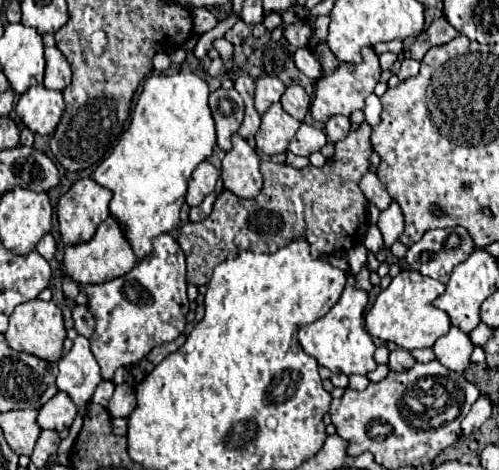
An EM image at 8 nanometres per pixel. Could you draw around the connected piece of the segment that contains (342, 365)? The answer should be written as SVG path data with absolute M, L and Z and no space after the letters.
M353 277L347 279L347 285L339 297L339 301L331 307L331 311L299 329L299 343L303 351L319 361L319 365L331 369L333 373L345 373L345 375L367 375L369 371L375 371L377 363L373 359L375 343L371 335L365 329L365 307L367 307L367 293L353 287Z

